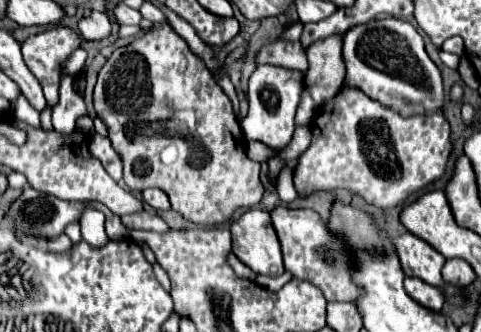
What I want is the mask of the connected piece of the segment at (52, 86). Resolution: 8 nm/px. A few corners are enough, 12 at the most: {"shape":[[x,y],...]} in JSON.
{"shape":[[68,27],[32,35],[24,61],[50,107],[58,103],[62,65],[80,37]]}

